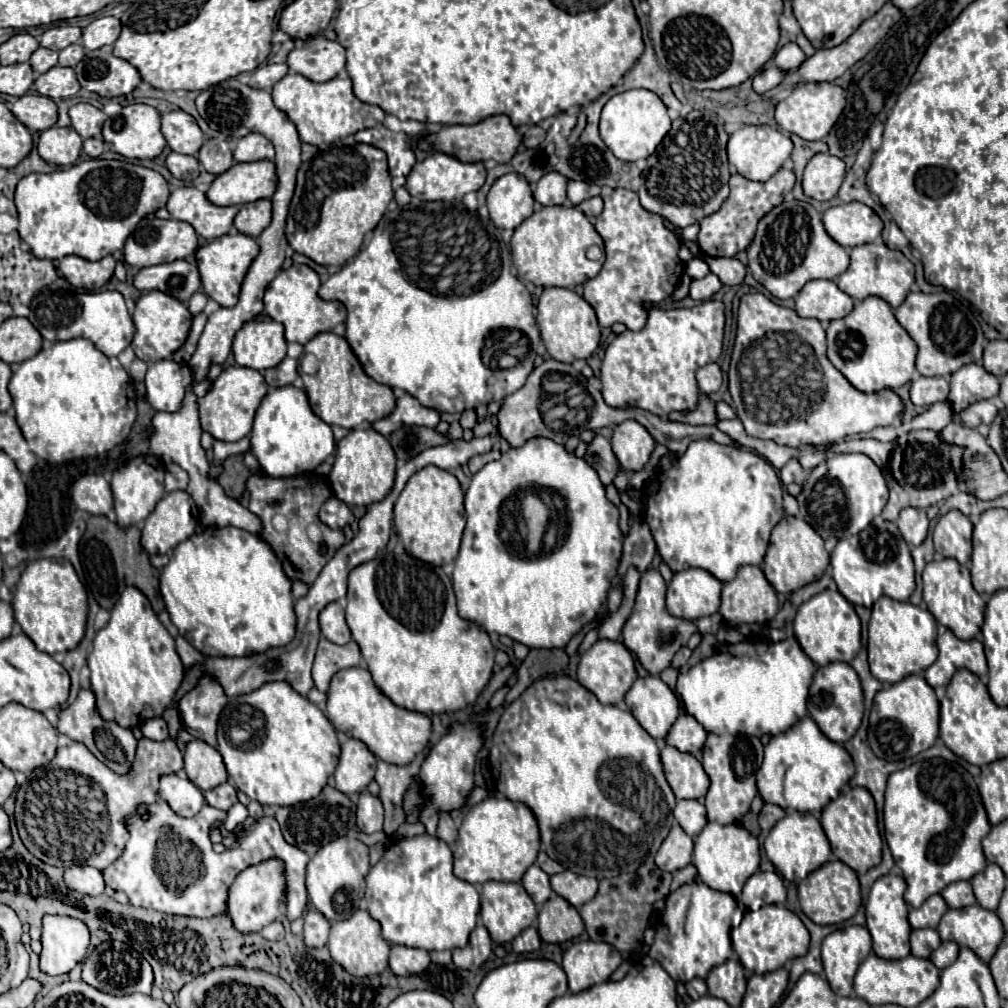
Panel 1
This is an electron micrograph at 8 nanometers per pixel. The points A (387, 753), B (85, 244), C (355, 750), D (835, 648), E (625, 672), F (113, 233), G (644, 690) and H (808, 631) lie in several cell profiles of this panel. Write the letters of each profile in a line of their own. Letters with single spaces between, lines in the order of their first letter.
A
B F
C
D H
E
G

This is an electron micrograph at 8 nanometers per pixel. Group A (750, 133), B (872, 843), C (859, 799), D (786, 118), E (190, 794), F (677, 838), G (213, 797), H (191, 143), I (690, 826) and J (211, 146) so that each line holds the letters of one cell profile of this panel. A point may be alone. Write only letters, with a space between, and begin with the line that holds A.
A
B C
D
E
F
G
H
I
J

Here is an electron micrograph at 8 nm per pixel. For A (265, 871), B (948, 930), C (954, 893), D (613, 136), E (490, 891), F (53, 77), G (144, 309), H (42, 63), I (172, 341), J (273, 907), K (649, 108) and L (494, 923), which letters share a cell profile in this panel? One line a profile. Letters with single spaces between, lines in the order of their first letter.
A J
B
C
D K
E L
F
G I
H

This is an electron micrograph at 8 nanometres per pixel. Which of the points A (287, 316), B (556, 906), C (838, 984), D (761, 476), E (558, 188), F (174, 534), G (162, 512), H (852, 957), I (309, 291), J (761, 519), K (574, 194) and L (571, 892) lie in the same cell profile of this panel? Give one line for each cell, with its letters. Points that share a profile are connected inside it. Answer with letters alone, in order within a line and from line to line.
A I
B
C H
D J
E
F G
K
L

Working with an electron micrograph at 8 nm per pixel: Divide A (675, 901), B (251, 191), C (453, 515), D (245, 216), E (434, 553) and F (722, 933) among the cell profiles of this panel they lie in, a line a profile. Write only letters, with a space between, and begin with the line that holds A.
A F
B
C E
D

